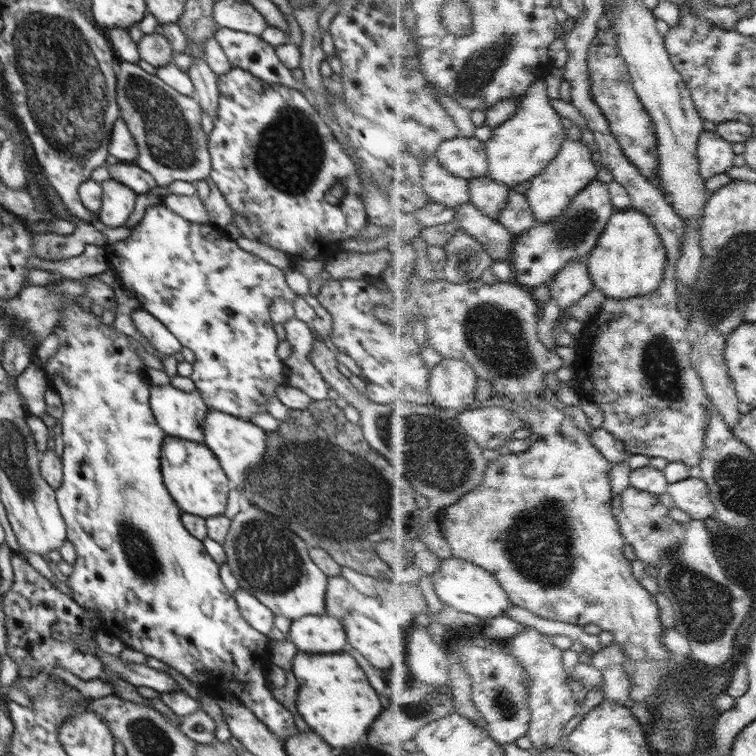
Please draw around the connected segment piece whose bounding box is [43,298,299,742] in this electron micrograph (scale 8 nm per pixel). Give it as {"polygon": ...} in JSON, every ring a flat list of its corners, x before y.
{"polygon":[[66,300,62,306,62,318,55,325,54,331,58,335,58,348,56,354,44,362,43,370,50,386,56,390,62,403,64,404,64,416,62,423,58,428,59,433,64,439,64,452,61,458,63,463,63,480,61,485,55,490,55,496,60,509,62,518,66,523,67,540,74,545,76,549,76,561,72,565,73,571,71,578,65,578,69,583,72,599,78,603,84,610,92,610,96,617,100,618,99,627,108,632,110,636,116,636,128,647,142,652,146,656,153,656,158,660,168,664,189,679,192,683,210,682,218,680,220,692,232,692,232,695,252,711,252,714,263,722,270,732,274,733,280,741,288,740,290,735,299,734,298,728,292,718,292,713,278,702,272,695,268,686,268,680,265,678,263,660,266,660,266,654,270,654,269,638,260,631,252,628,248,621,240,614,240,607,234,598,234,595,228,591,228,588,222,583,219,575,219,564,216,563,206,552,203,542,196,539,188,533,186,527,181,521,181,510,178,508,174,498,168,494,164,486,161,472,161,450,166,434,158,426,149,404,150,384,147,378,148,366,144,364,143,359,136,353,136,347,130,342,128,336,118,332,114,326,108,326,100,322,100,318,92,311,82,308,82,304,76,300,72,302]]}

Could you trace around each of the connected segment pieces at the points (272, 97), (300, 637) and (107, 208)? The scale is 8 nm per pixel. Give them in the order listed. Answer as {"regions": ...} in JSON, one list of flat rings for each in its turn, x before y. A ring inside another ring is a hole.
{"regions":[[[234,67,227,74,219,76,218,90,218,115,213,120,214,129,207,137,207,146,211,156,210,178,217,189,223,194,225,202,232,211,246,214,247,218,254,226,260,226,262,230,262,240,273,249,278,249,290,254,300,254,306,260,316,258,321,252,324,242,328,240,346,240,364,233,364,228,368,222,366,210,364,209,363,195,364,188,360,184,360,176,356,172,356,164,352,162,350,154,344,152,344,146,336,140,330,127,323,121,321,114,313,106,310,99,302,92,281,84,267,84,260,78,250,74,249,71],[334,186,344,186,346,194,340,200,331,199,329,193]],[[306,615,292,621,287,638,305,653,336,653,346,648,342,620,332,615]],[[112,178,100,185,102,185,102,205,98,212,100,222,108,228,125,226,130,214,135,210,138,193,130,190,129,185]]]}

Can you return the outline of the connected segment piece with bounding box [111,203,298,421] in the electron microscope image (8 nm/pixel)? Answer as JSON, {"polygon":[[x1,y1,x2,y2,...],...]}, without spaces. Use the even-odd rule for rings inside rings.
{"polygon":[[158,203,156,206,150,206,145,211,142,220,133,227,132,234,128,238,112,244,112,248,114,248,114,251,111,253,113,255,112,261,118,271,118,278,122,280,122,284,128,287,140,301,140,308,156,317,180,341,182,346,186,346,186,348,190,348,194,352,195,361,190,378,194,381,196,389,200,391,204,405,209,411,216,410,230,414,235,418,249,421,254,414,267,412,268,402,273,397,277,397,276,388,284,382,284,363,276,355,279,340,274,331,273,320,271,319,272,301,274,301,274,297,284,297,284,299,288,299,289,302,293,303,298,295,290,290,283,269,272,266,272,264,268,264,262,258,258,258,254,254,242,250,234,239,224,240,222,228,216,228,214,236,210,238,210,234,208,234,208,230,210,230,208,228,209,224,190,222,169,210,162,203]]}

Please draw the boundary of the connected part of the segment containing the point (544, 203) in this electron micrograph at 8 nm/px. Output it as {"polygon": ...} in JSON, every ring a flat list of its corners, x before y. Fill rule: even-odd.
{"polygon":[[568,138,560,149,560,154,551,162,551,165,539,177,533,178,532,186,527,195,534,208,536,216,542,223,551,224,556,217,563,216,576,197,587,189,600,174,601,164,594,162,593,147,582,139]]}

